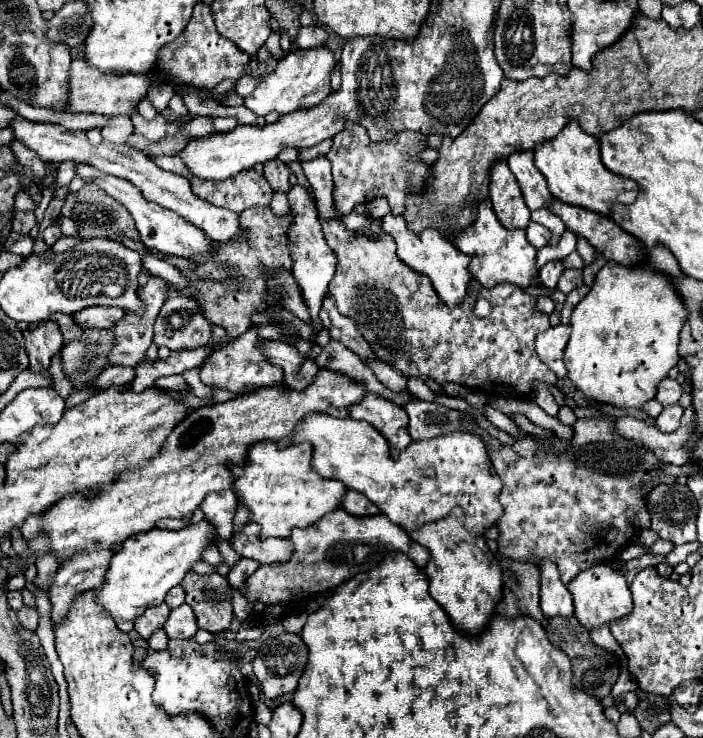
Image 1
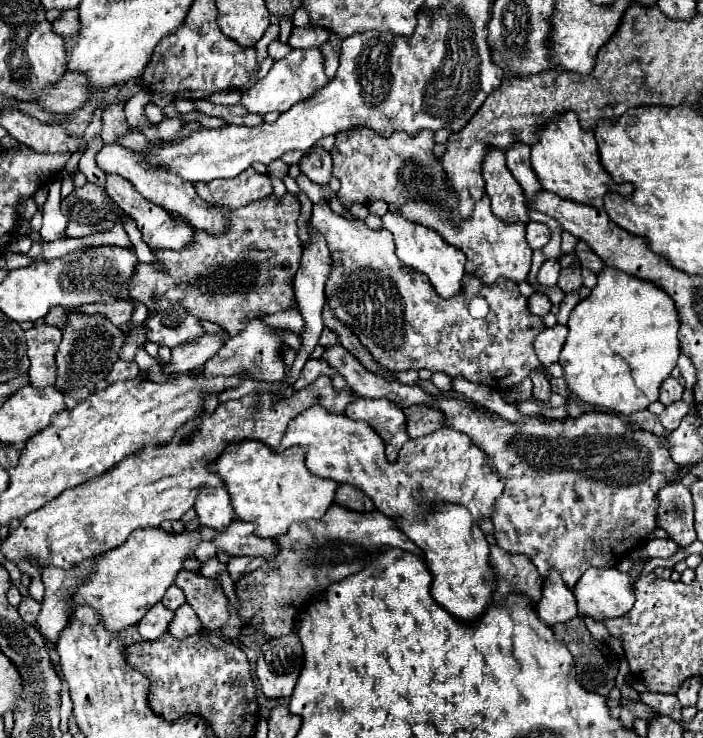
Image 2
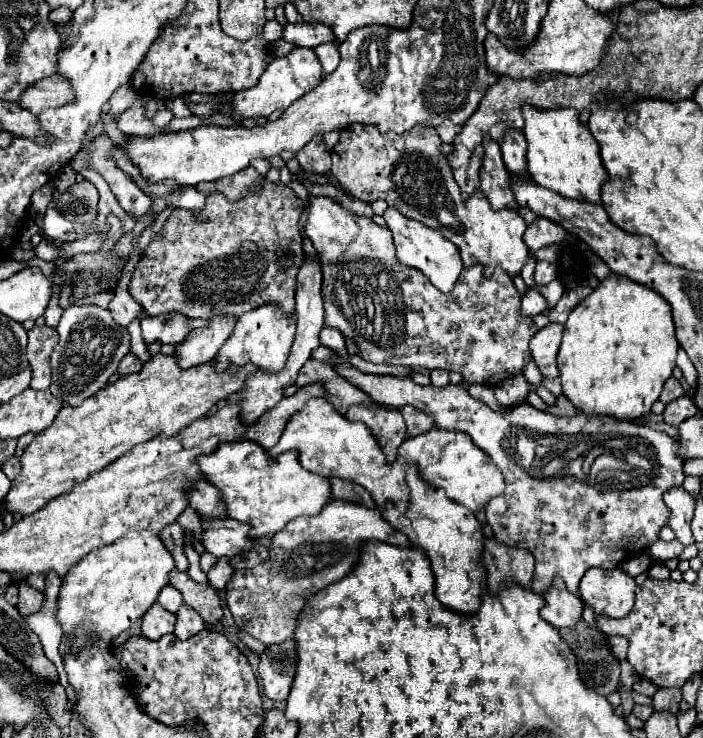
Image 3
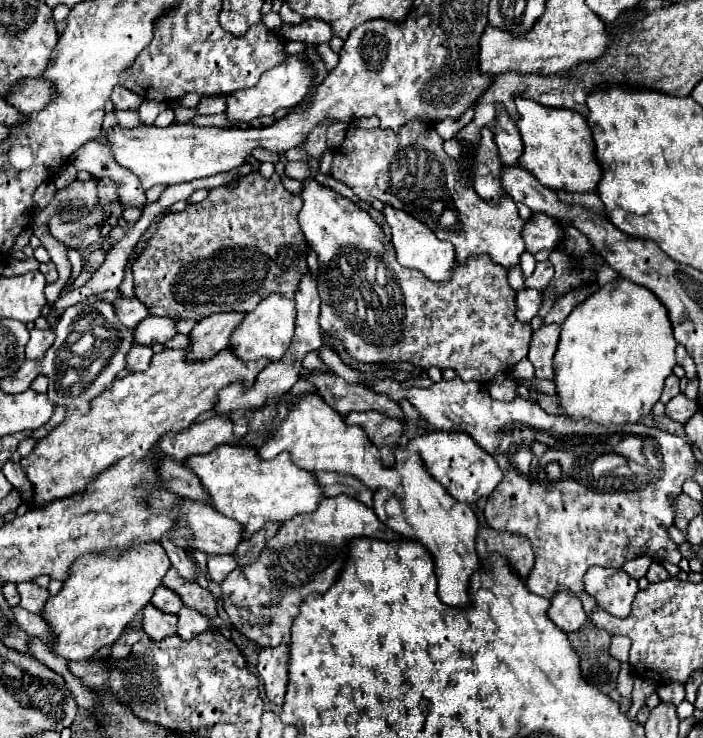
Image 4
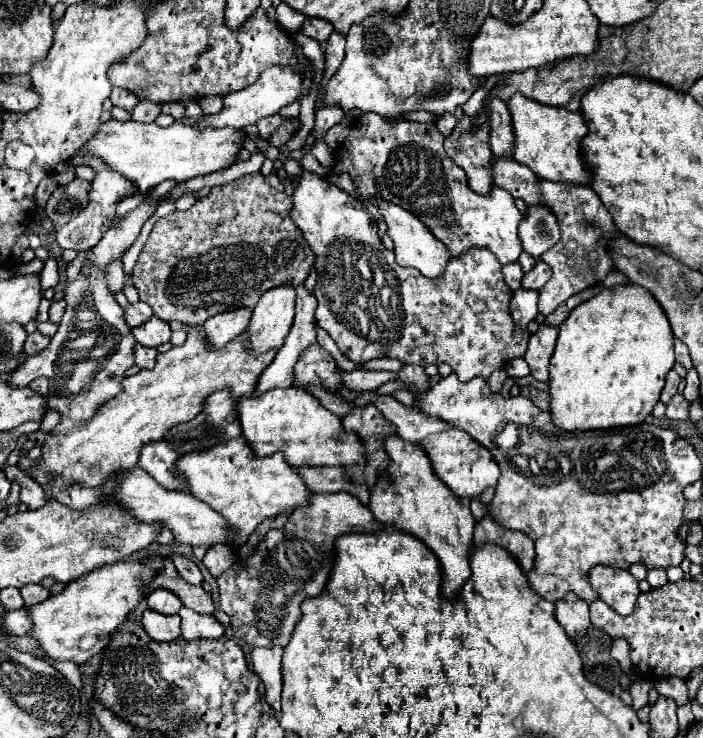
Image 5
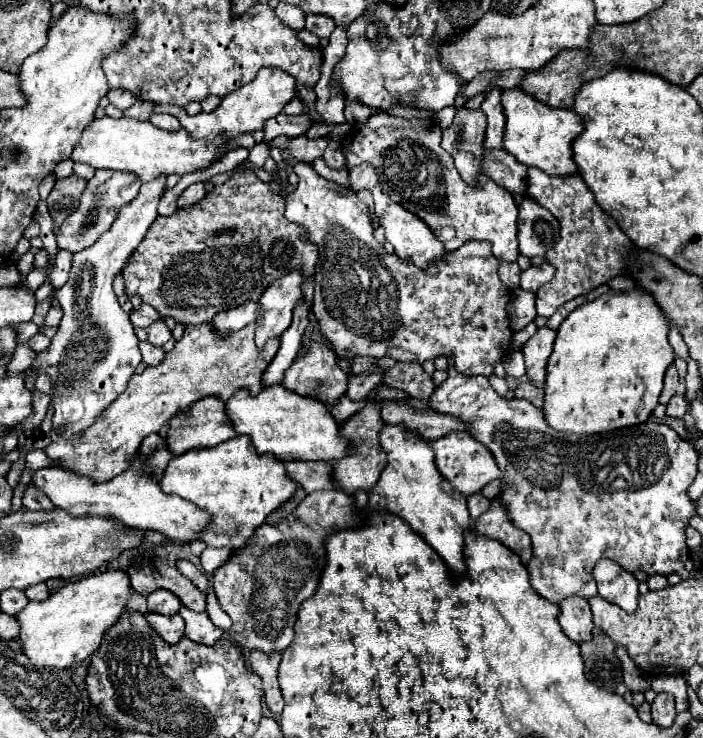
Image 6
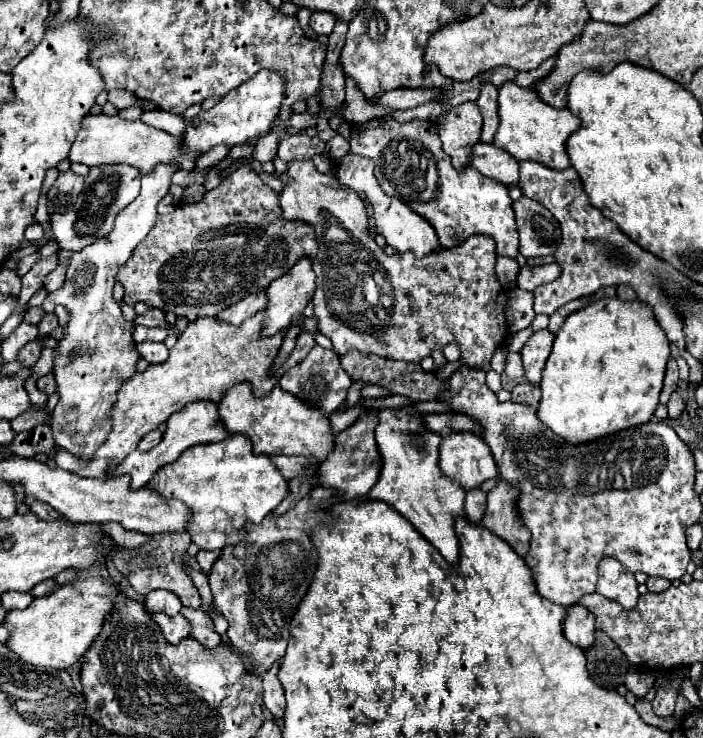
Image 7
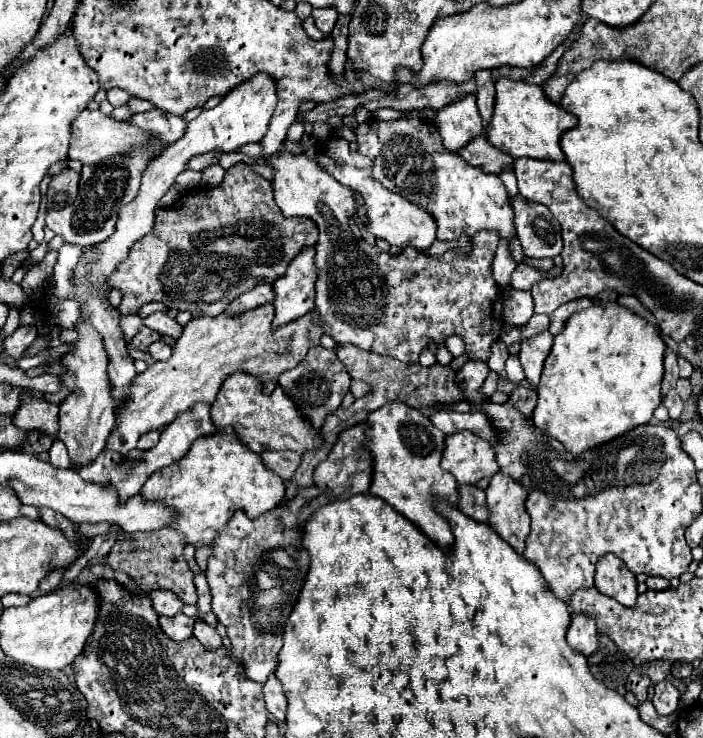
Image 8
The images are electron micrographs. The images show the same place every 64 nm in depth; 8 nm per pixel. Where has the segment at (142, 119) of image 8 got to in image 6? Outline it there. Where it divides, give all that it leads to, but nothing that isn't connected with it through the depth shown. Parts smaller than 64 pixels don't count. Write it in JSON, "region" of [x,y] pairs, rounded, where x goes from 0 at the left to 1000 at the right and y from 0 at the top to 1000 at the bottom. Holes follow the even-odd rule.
{"region":[[[216,154],[213,165],[219,171],[225,171],[225,173],[233,173],[233,176],[250,176],[250,173],[256,173],[256,165],[248,157],[242,157],[242,154]]]}

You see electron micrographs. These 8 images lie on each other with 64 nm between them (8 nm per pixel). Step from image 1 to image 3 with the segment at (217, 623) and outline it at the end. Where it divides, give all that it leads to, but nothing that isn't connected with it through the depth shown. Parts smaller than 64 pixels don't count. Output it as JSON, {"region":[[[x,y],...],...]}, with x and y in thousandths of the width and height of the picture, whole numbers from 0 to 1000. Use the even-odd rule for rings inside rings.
{"region":[[[248,772],[242,780],[242,794],[259,802],[262,816],[270,824],[276,824],[296,848],[304,848],[307,843],[316,840],[319,835],[316,813],[313,813],[310,799],[302,797],[299,791],[282,791],[265,775]]]}

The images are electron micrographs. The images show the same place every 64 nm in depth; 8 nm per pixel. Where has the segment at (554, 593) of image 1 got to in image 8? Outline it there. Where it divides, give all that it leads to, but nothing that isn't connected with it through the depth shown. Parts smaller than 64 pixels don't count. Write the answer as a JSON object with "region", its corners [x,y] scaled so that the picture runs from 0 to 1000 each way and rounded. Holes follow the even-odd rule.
{"region":[[[814,829],[805,867],[817,881],[828,883],[831,889],[839,889],[851,878],[851,854],[845,837],[834,829]]]}

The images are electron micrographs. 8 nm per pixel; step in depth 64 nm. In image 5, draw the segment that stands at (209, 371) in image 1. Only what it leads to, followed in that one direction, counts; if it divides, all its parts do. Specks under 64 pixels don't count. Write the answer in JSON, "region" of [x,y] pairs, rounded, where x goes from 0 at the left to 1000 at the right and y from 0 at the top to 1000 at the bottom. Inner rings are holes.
{"region":[[[398,388],[387,390],[387,396],[376,396],[347,447],[347,453],[353,453],[347,469],[361,482],[381,474],[398,474],[404,469],[418,434],[418,404],[421,393],[415,388]]]}

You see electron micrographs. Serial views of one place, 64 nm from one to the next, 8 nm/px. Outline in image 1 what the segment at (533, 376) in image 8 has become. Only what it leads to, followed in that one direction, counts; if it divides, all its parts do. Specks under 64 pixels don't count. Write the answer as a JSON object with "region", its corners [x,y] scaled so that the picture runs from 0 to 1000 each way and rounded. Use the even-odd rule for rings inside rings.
{"region":[[[794,439],[788,444],[780,444],[777,450],[771,450],[762,458],[762,480],[765,485],[794,509],[802,512],[805,509],[805,496],[799,493],[799,482],[802,482],[802,472],[811,461],[811,442]]]}

